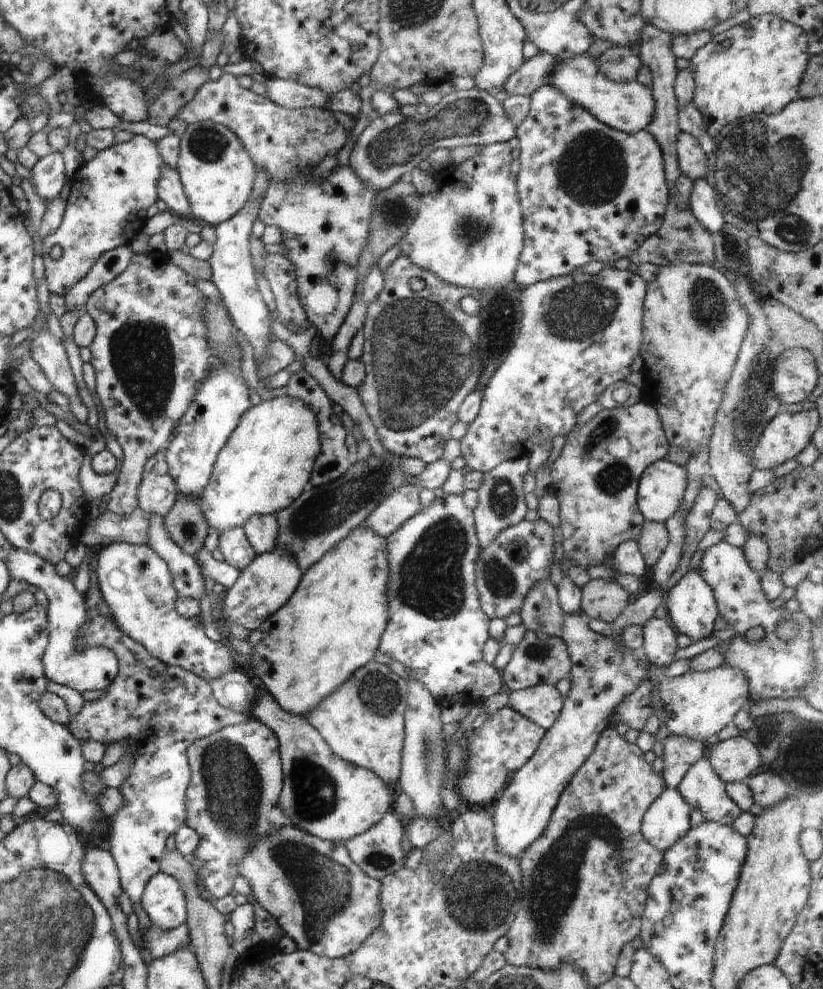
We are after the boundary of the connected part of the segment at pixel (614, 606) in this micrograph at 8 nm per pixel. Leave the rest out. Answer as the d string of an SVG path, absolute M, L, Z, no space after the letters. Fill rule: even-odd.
M592 579L581 586L581 613L612 624L636 595L631 595L616 579Z

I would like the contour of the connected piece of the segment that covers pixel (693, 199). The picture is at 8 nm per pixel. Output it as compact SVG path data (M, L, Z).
M705 178L694 180L692 192L690 192L690 210L694 213L696 220L714 234L724 228L724 217L716 204L717 196L714 189L706 182Z

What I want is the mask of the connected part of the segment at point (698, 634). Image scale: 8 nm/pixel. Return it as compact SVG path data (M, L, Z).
M689 570L670 590L665 592L664 604L674 626L686 634L693 642L708 638L714 632L714 622L718 618L716 597L712 588L702 580L700 572Z

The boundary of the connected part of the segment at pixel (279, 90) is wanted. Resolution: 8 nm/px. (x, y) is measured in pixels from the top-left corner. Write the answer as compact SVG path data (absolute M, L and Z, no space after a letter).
M267 78L264 83L267 88L265 98L282 108L325 108L330 98L319 88L299 82Z

